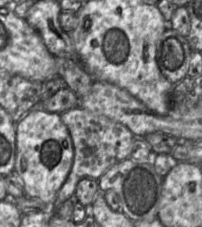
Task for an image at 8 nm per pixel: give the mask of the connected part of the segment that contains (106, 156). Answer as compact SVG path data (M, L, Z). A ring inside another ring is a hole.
M81 107L67 110L60 115L73 142L74 158L67 179L54 199L55 210L62 202L75 196L77 184L83 178L98 180L110 167L129 158L135 140L132 131L124 124Z

